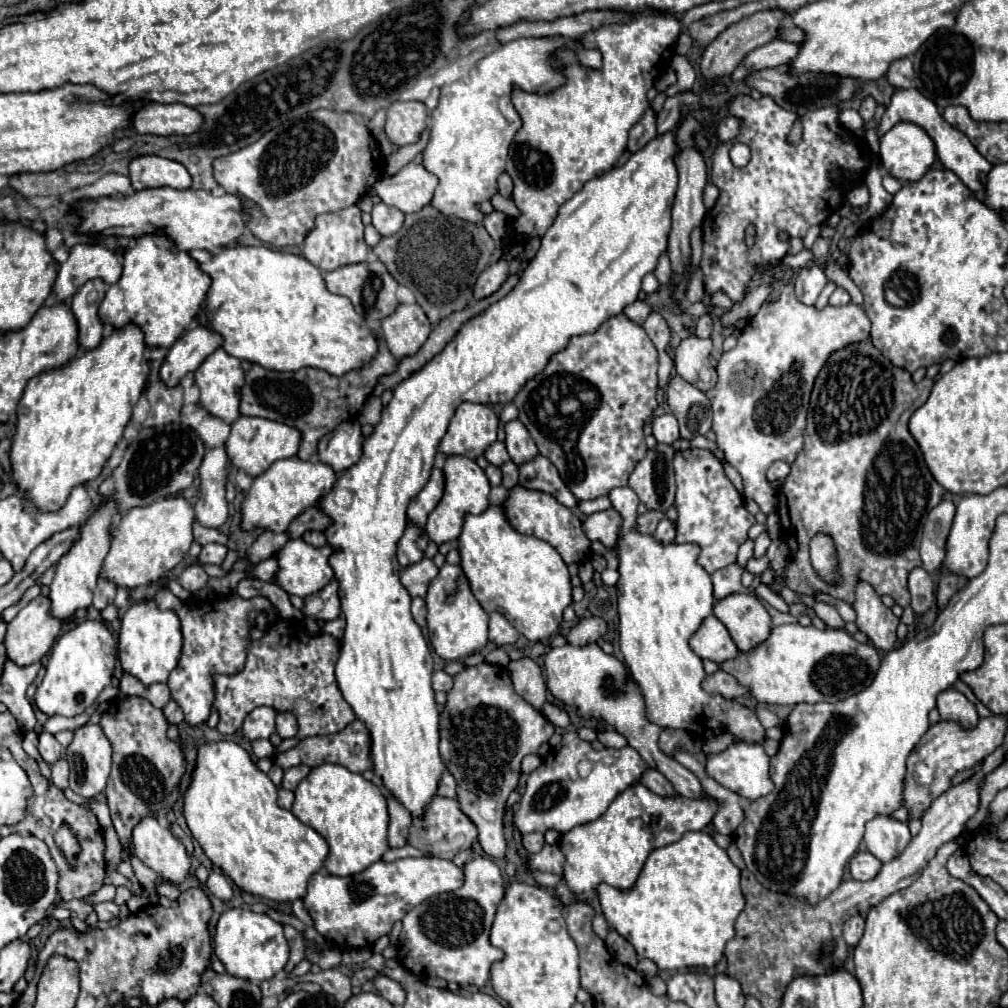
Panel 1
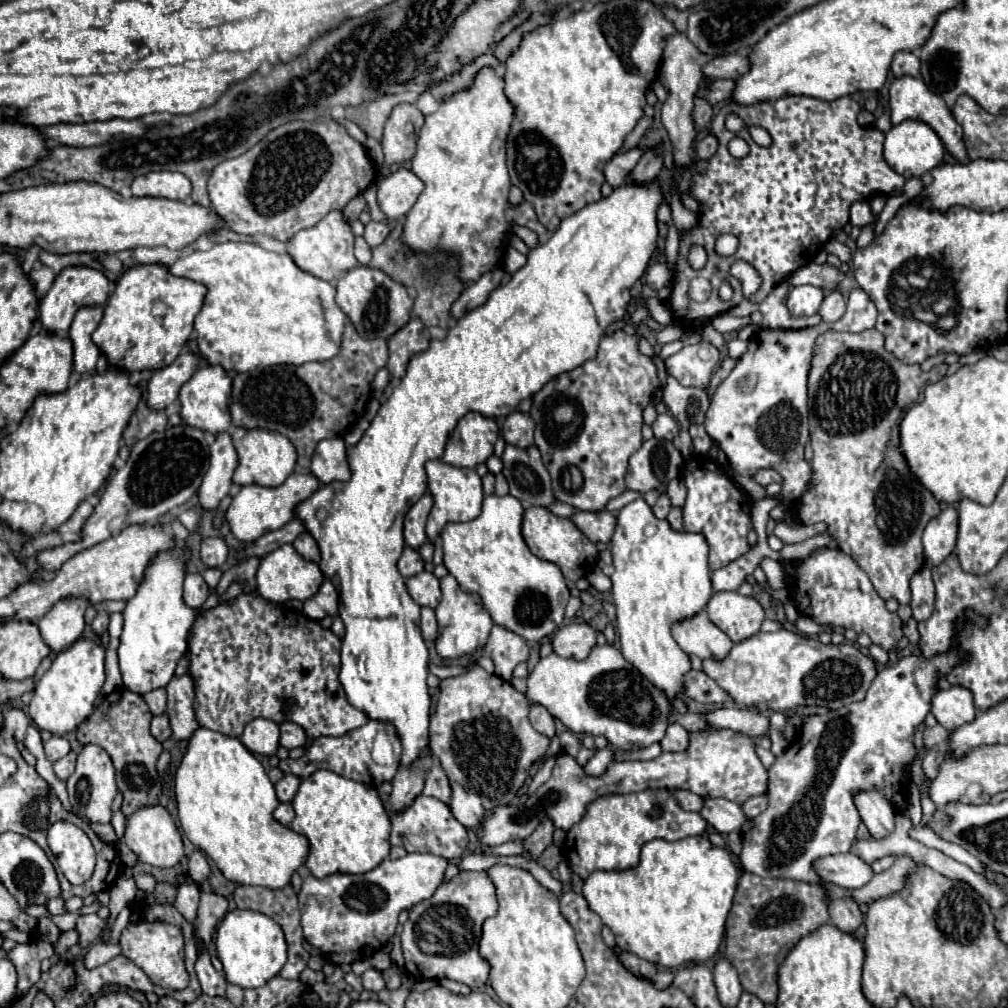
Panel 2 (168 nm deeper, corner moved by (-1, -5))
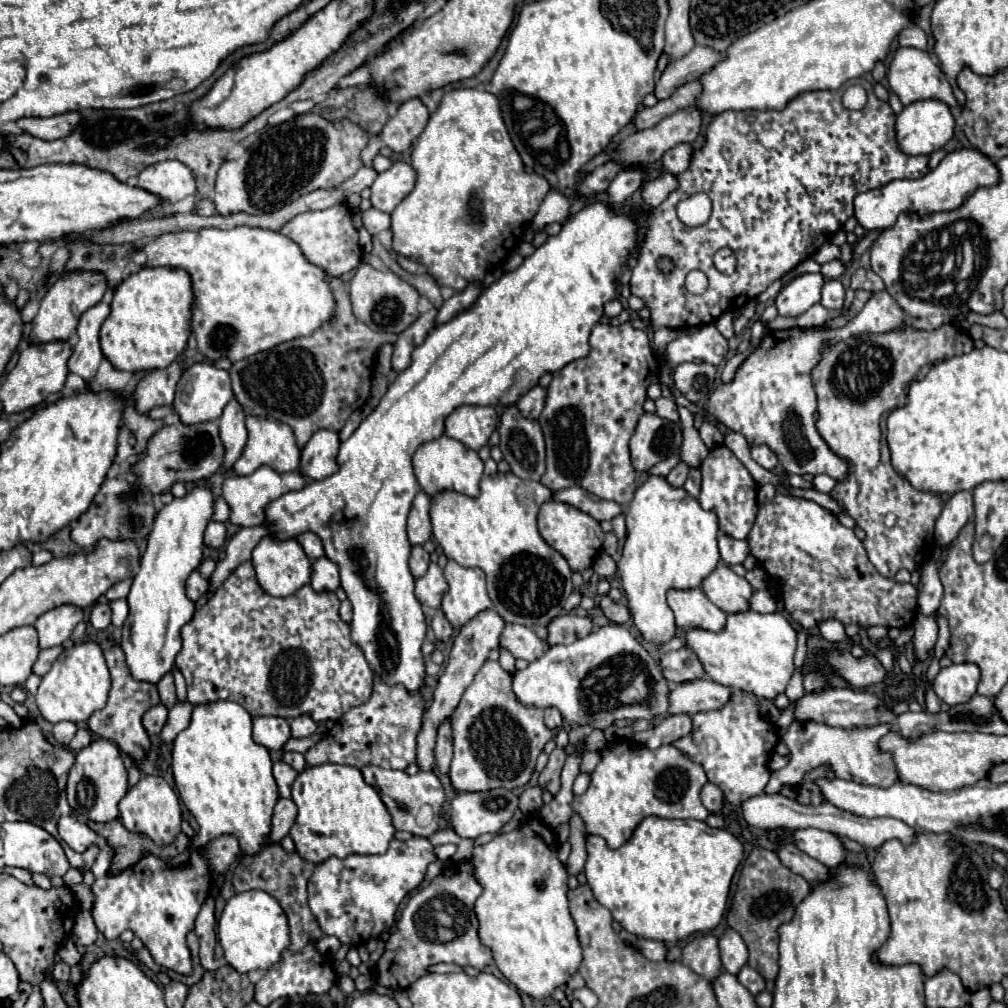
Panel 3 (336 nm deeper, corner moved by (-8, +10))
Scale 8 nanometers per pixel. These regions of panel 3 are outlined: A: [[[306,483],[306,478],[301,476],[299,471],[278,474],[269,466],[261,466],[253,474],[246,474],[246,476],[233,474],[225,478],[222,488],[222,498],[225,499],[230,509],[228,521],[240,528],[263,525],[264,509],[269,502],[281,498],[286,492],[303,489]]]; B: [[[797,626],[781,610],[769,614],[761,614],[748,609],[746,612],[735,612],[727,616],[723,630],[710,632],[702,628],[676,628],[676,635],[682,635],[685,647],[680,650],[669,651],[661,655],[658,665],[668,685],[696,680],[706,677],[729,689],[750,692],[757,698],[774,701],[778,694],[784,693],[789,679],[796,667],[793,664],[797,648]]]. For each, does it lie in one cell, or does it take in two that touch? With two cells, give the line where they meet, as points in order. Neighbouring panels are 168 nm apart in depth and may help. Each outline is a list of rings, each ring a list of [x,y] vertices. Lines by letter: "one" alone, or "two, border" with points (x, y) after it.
A: one
B: two, border (685, 647), (696, 655), (705, 676)

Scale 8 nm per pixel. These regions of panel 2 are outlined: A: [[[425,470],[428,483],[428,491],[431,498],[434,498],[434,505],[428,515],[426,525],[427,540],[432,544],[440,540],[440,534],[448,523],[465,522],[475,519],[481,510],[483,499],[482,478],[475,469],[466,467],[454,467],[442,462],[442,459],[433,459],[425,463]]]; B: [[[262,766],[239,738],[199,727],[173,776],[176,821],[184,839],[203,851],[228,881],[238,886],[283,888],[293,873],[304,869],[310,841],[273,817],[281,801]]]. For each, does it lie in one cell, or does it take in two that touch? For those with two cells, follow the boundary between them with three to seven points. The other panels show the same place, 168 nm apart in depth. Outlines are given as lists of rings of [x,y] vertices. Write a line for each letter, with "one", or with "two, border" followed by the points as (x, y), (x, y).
A: one
B: one

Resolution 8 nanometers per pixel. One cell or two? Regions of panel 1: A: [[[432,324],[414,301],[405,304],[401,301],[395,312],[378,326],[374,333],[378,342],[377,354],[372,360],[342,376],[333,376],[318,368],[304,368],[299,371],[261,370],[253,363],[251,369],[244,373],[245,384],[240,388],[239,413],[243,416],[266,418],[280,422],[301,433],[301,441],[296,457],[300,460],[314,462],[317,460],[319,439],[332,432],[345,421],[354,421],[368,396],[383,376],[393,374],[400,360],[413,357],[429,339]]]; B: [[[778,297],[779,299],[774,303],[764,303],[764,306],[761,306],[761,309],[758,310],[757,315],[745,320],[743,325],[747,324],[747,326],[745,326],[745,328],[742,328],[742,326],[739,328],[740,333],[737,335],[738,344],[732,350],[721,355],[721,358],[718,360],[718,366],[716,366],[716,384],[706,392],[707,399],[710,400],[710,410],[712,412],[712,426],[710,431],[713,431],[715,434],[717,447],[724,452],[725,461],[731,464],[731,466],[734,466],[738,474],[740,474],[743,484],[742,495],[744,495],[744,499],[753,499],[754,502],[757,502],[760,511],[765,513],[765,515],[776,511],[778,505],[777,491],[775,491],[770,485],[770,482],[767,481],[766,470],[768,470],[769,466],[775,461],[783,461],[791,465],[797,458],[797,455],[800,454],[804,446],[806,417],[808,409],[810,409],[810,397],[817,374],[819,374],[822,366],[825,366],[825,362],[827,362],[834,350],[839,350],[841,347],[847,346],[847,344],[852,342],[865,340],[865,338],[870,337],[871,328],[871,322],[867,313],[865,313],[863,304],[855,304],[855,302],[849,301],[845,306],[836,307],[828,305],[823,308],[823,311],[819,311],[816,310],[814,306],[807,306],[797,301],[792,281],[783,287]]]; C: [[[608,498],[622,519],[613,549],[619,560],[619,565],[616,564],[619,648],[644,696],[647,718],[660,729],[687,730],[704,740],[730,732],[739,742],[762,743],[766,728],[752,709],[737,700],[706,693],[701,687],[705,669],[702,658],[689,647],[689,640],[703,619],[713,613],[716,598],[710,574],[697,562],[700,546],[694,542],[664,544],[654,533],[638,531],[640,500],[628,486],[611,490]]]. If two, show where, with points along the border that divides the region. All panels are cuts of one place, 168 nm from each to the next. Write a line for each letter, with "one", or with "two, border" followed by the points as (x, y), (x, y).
A: two, border (380, 331), (390, 353), (399, 360)
B: one
C: one

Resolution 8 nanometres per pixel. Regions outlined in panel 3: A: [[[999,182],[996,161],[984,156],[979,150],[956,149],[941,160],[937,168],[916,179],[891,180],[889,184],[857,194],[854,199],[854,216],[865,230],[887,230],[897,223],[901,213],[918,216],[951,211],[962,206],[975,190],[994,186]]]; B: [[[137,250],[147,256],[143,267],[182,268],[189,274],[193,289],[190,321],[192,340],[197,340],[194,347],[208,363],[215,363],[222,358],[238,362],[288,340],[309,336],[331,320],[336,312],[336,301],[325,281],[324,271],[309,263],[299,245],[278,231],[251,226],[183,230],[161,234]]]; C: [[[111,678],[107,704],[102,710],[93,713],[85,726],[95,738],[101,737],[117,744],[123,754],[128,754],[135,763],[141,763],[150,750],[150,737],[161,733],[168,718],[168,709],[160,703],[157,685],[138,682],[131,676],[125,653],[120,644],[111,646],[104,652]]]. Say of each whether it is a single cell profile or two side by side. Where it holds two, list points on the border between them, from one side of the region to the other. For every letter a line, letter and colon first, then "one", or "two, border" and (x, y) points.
A: one
B: one
C: two, border (159, 703), (153, 705), (141, 717), (142, 727), (150, 736)

